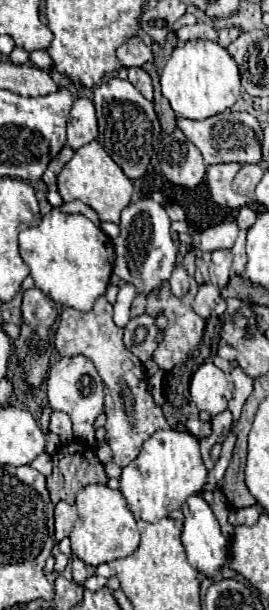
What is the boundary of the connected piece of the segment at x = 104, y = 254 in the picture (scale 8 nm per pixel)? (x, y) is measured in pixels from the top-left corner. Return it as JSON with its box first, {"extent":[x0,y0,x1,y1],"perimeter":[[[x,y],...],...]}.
{"extent":[19,209,113,311],"perimeter":[[[53,209],[37,227],[19,233],[19,249],[31,269],[35,287],[63,307],[89,311],[95,299],[107,289],[113,269],[113,243],[85,215],[65,215]]]}

